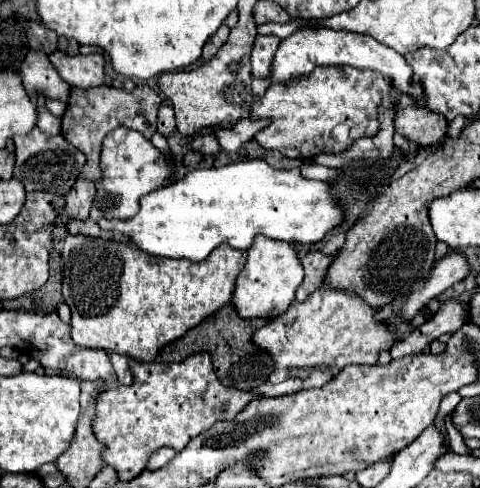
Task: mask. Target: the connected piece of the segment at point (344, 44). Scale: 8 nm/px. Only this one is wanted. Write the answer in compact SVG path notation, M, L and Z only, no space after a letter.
M301 27L287 39L279 43L279 49L275 53L273 65L271 65L271 83L287 85L293 79L299 79L307 73L311 73L315 67L333 67L333 65L349 65L357 69L371 69L385 77L389 77L397 91L407 93L411 97L421 99L423 87L413 83L413 69L407 65L403 55L395 53L387 45L379 43L373 37L367 37L363 33L351 33L351 31L335 31L329 27Z

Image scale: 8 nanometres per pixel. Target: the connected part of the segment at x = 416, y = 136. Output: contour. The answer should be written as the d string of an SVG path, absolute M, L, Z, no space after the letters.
M405 97L405 99L401 101L401 105L397 107L397 113L395 113L395 131L401 133L405 139L421 145L421 147L437 147L437 145L445 139L447 127L449 127L449 123L447 123L445 117L441 117L441 113L429 111L429 109L427 109L423 103L419 103L419 101L413 101L413 99Z

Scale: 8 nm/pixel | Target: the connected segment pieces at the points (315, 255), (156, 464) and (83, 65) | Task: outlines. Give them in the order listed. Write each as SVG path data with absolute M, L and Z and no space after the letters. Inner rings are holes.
M309 251L305 253L305 257L301 259L303 267L305 267L305 279L297 289L297 301L305 301L311 293L315 293L317 289L321 289L325 285L325 275L329 265L333 263L333 255L325 255L321 251Z
M161 447L161 449L157 449L157 451L149 457L147 469L159 469L159 467L167 465L173 457L175 457L175 451L173 451L171 447Z
M55 51L49 55L51 63L59 71L61 79L67 81L71 87L89 89L103 83L103 65L105 59L101 55L75 55L69 57L67 53Z

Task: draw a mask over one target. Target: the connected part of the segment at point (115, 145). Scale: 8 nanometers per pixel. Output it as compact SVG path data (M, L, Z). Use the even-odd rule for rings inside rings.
M119 127L111 131L105 141L103 141L103 151L101 151L101 181L97 181L97 195L91 207L91 217L89 221L75 221L71 227L75 227L71 233L83 233L83 235L93 235L101 239L113 239L115 235L109 231L101 231L95 223L97 217L105 219L131 219L139 211L139 199L163 185L169 185L173 181L173 169L175 161L171 151L161 153L147 137L143 137L139 131Z

